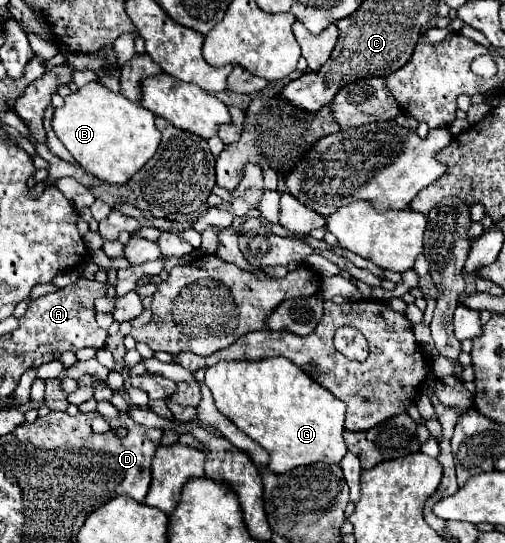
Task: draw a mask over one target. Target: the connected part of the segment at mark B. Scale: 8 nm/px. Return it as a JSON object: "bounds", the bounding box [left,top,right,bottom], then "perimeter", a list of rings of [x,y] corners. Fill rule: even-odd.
{"bounds":[51,83,161,185],"perimeter":[[[87,83],[77,93],[67,95],[65,105],[55,109],[51,127],[85,171],[111,185],[125,185],[155,155],[161,141],[153,111],[127,101],[101,83]]]}

